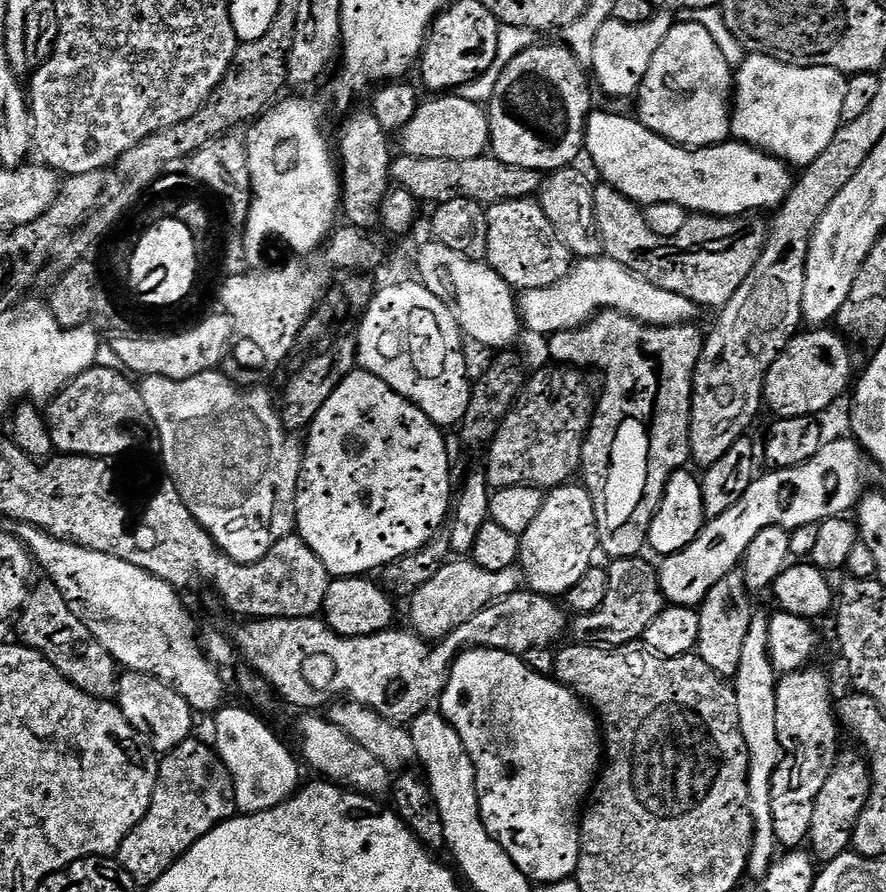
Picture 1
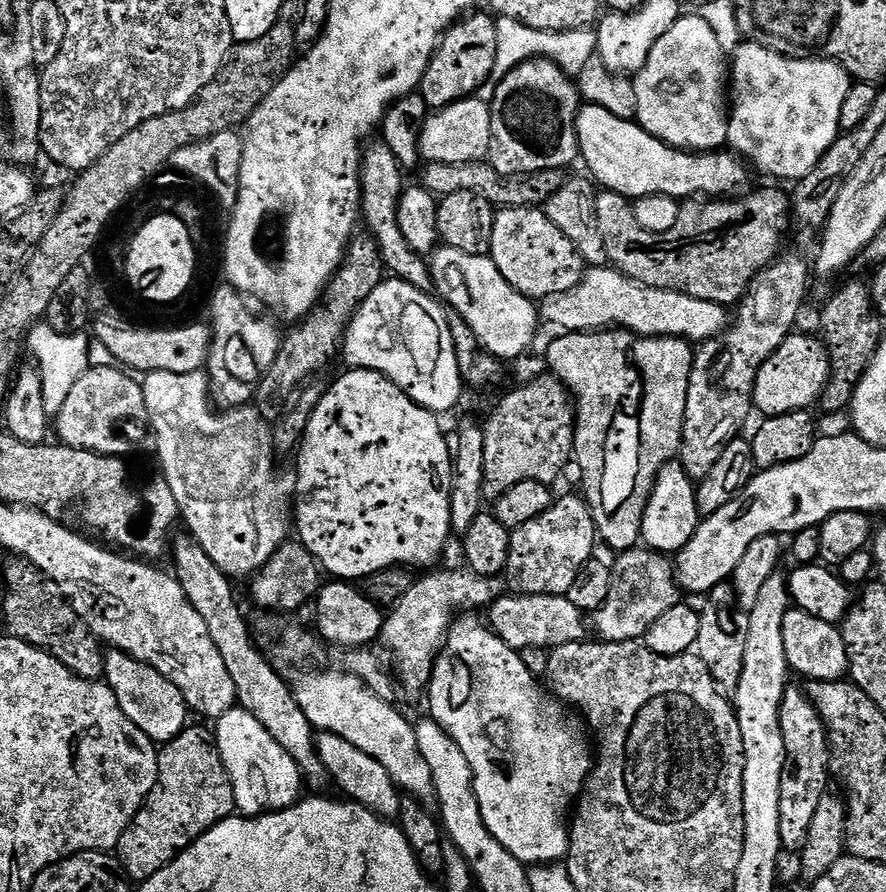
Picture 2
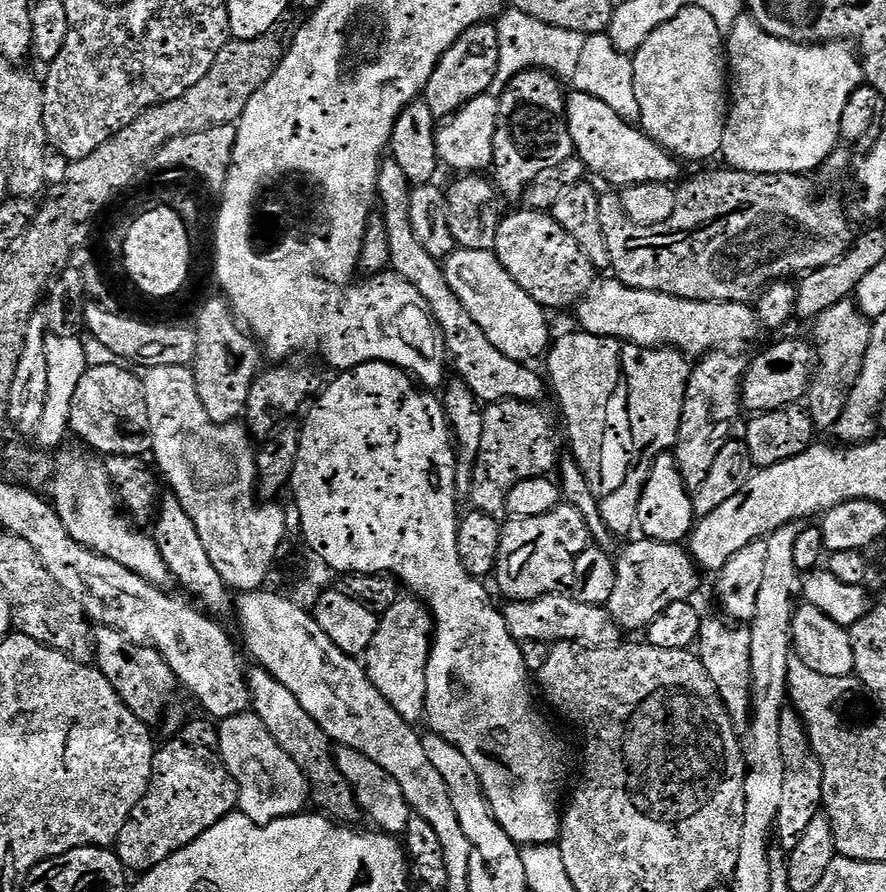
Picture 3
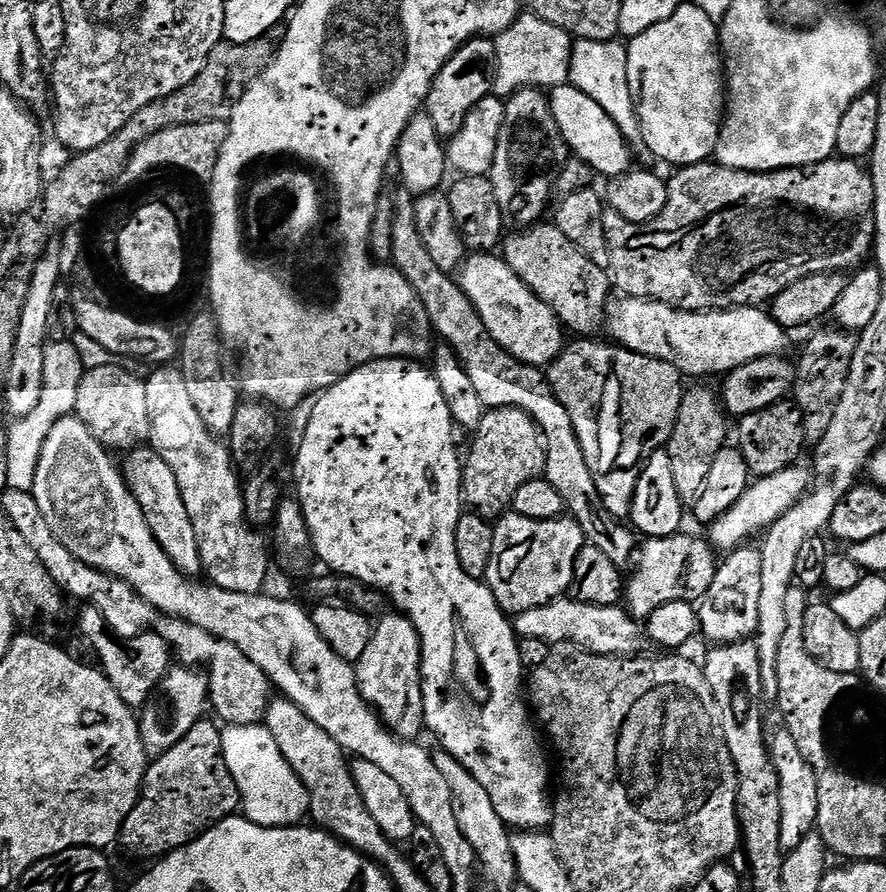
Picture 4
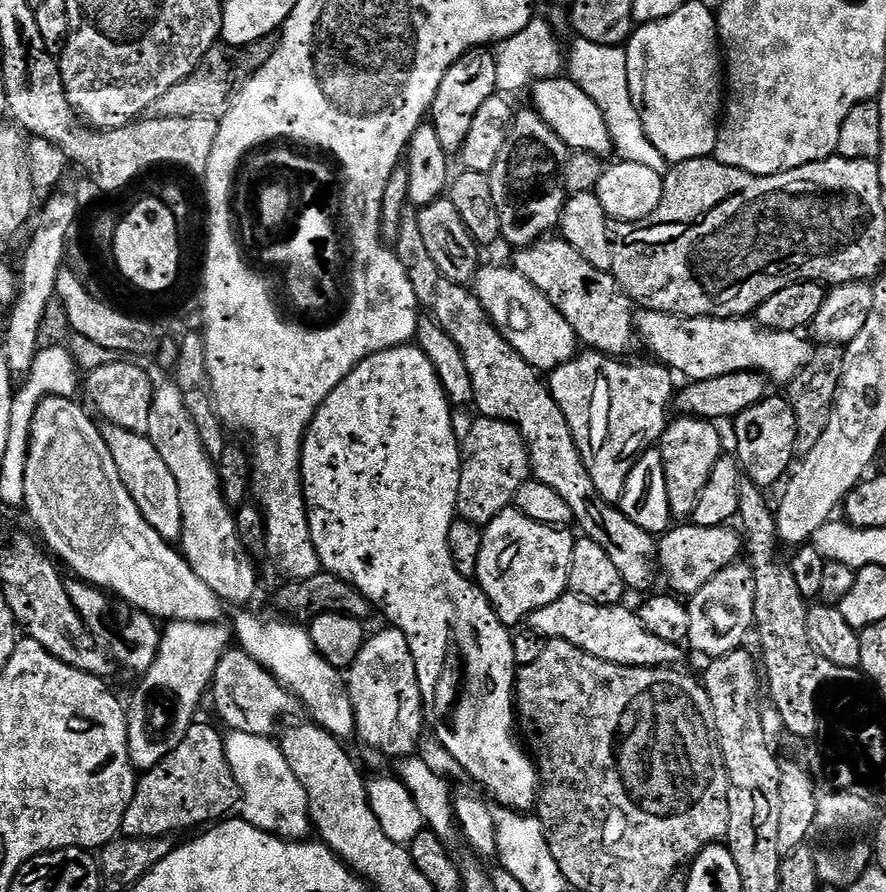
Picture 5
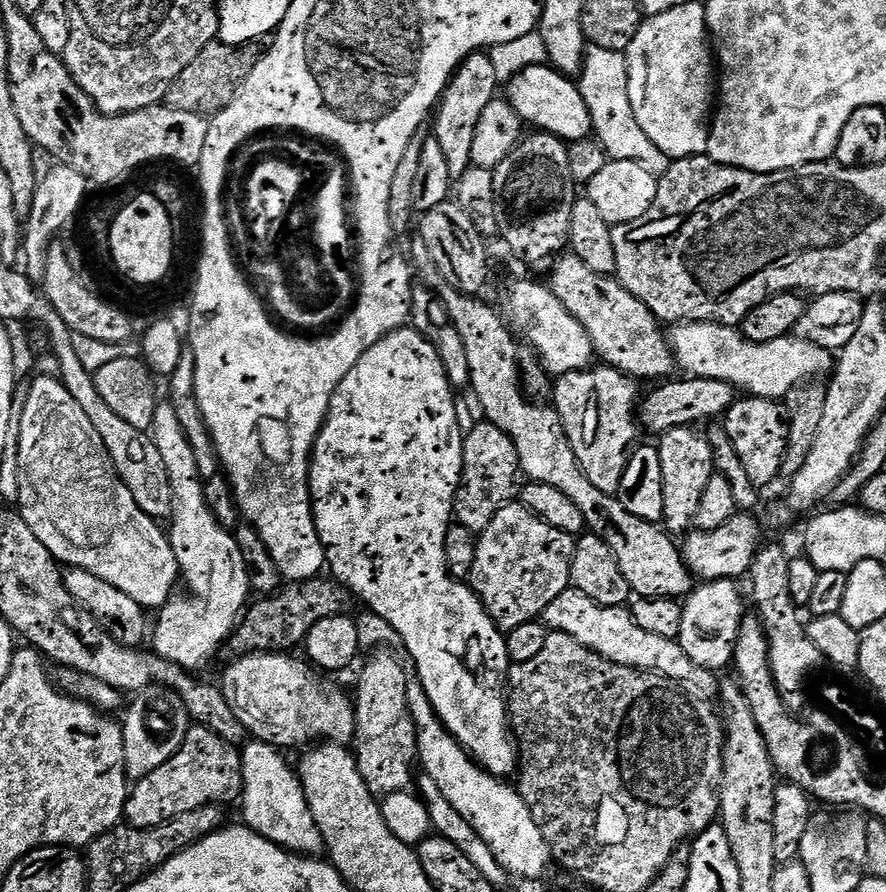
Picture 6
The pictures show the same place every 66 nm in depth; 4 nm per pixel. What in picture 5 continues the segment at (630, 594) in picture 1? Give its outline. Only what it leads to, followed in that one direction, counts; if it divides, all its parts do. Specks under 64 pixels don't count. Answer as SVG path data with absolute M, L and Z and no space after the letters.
M684 522L681 528L669 527L658 540L658 560L662 565L662 576L668 579L673 593L684 598L691 598L710 578L714 578L722 570L737 563L742 556L742 536L732 526L698 526Z

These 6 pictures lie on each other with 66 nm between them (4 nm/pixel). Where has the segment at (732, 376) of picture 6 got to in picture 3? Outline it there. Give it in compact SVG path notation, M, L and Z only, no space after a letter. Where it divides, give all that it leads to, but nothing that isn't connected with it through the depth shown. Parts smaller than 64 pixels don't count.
M615 278L603 284L604 281L574 308L580 323L577 325L595 336L618 338L639 348L675 348L689 358L699 358L717 350L735 349L735 344L748 344L762 332L761 321L748 304L683 300L631 288Z

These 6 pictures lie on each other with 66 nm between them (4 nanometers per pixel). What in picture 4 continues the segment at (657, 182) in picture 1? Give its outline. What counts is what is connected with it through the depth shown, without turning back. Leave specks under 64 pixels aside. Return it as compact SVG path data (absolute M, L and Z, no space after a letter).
M566 83L551 89L550 99L554 122L558 122L558 130L562 130L562 138L573 157L588 164L593 173L600 175L601 172L607 178L621 176L633 167L634 152L627 138L610 118L610 114L606 114L593 98L587 97L572 83Z

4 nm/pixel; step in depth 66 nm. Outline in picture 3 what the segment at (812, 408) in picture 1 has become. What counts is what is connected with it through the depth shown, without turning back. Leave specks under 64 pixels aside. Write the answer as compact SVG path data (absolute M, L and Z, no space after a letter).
M806 339L780 340L768 348L756 361L747 365L740 398L749 413L773 412L779 408L799 405L807 397L814 373L814 348Z

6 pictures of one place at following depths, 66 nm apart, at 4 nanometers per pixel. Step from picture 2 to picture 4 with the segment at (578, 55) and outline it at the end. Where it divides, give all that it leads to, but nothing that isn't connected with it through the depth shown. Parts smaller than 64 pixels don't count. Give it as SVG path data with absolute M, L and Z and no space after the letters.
M527 19L518 20L495 37L496 74L493 95L507 98L524 87L551 90L569 83L573 37L544 19Z

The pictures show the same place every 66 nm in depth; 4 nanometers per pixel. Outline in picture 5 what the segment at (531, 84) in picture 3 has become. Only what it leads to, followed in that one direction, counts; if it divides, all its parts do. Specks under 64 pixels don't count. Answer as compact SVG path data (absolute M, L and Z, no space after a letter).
M531 107L517 111L512 117L512 127L502 146L502 154L498 154L498 162L494 162L490 173L493 192L493 206L500 216L500 234L503 243L513 244L513 249L529 247L547 237L551 230L559 229L564 204L569 198L565 187L565 168L570 157L568 145L550 130L550 126Z

